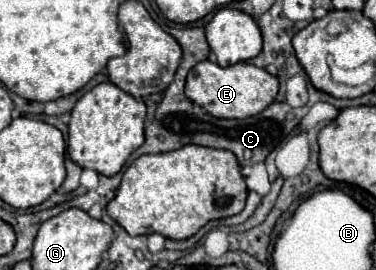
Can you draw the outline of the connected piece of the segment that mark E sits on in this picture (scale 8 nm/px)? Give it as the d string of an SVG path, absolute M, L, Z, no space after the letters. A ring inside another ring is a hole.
M200 61L186 77L186 97L220 119L244 119L258 115L276 99L276 95L278 79L252 63L220 67L212 61Z

